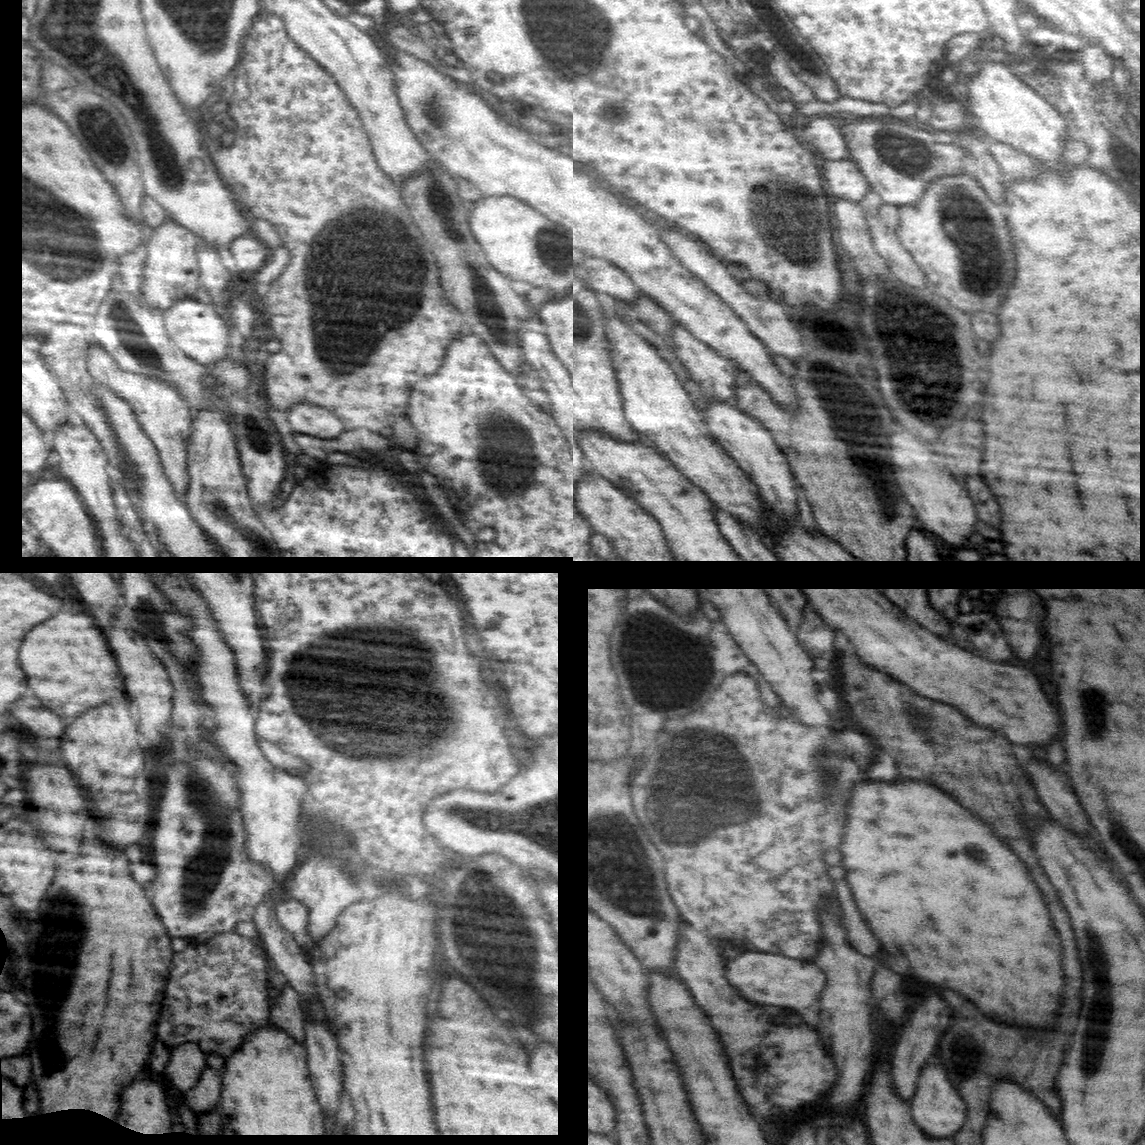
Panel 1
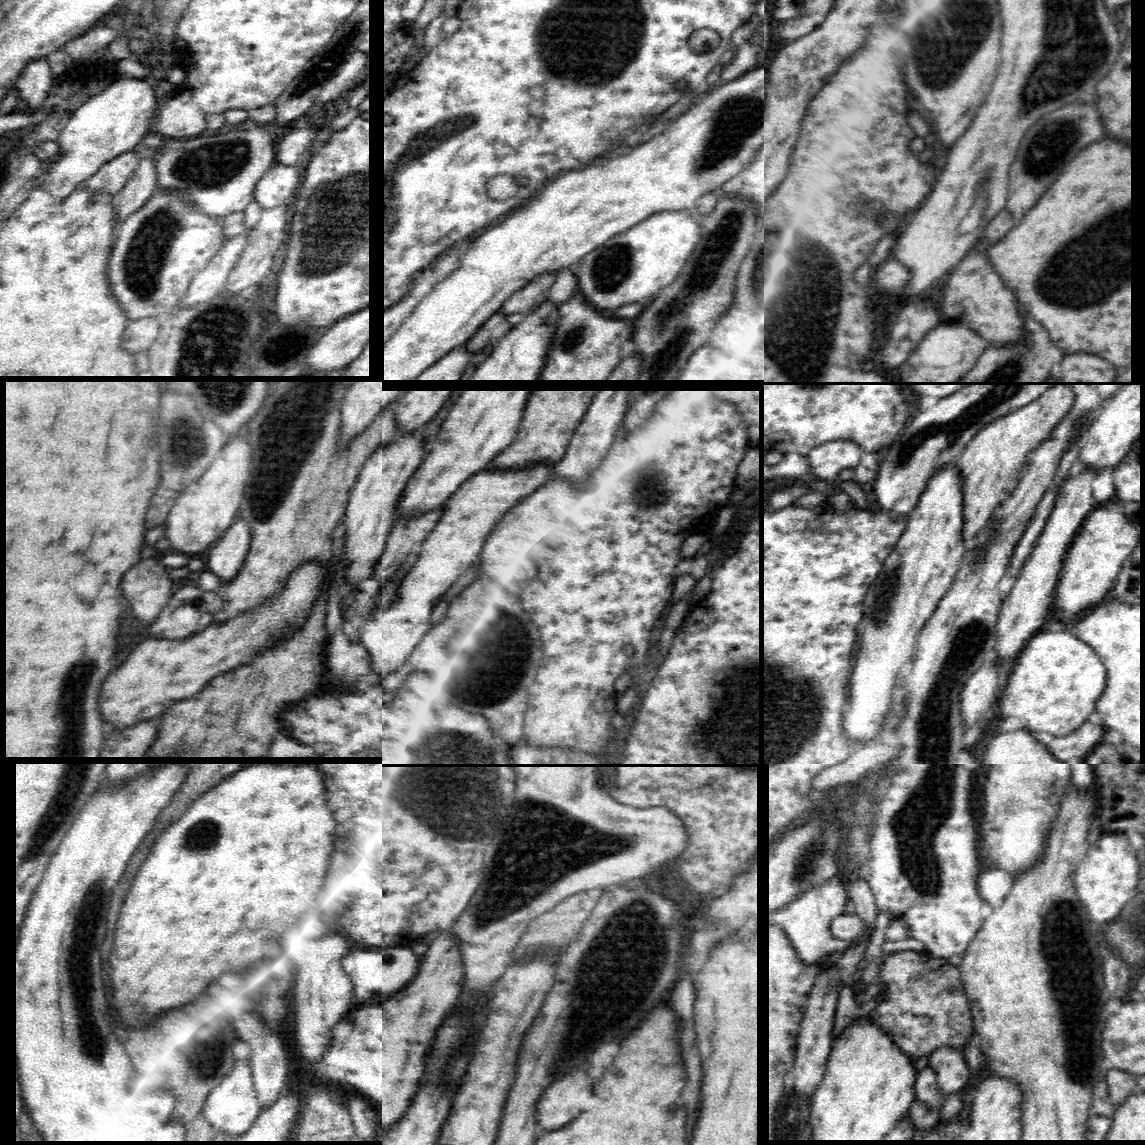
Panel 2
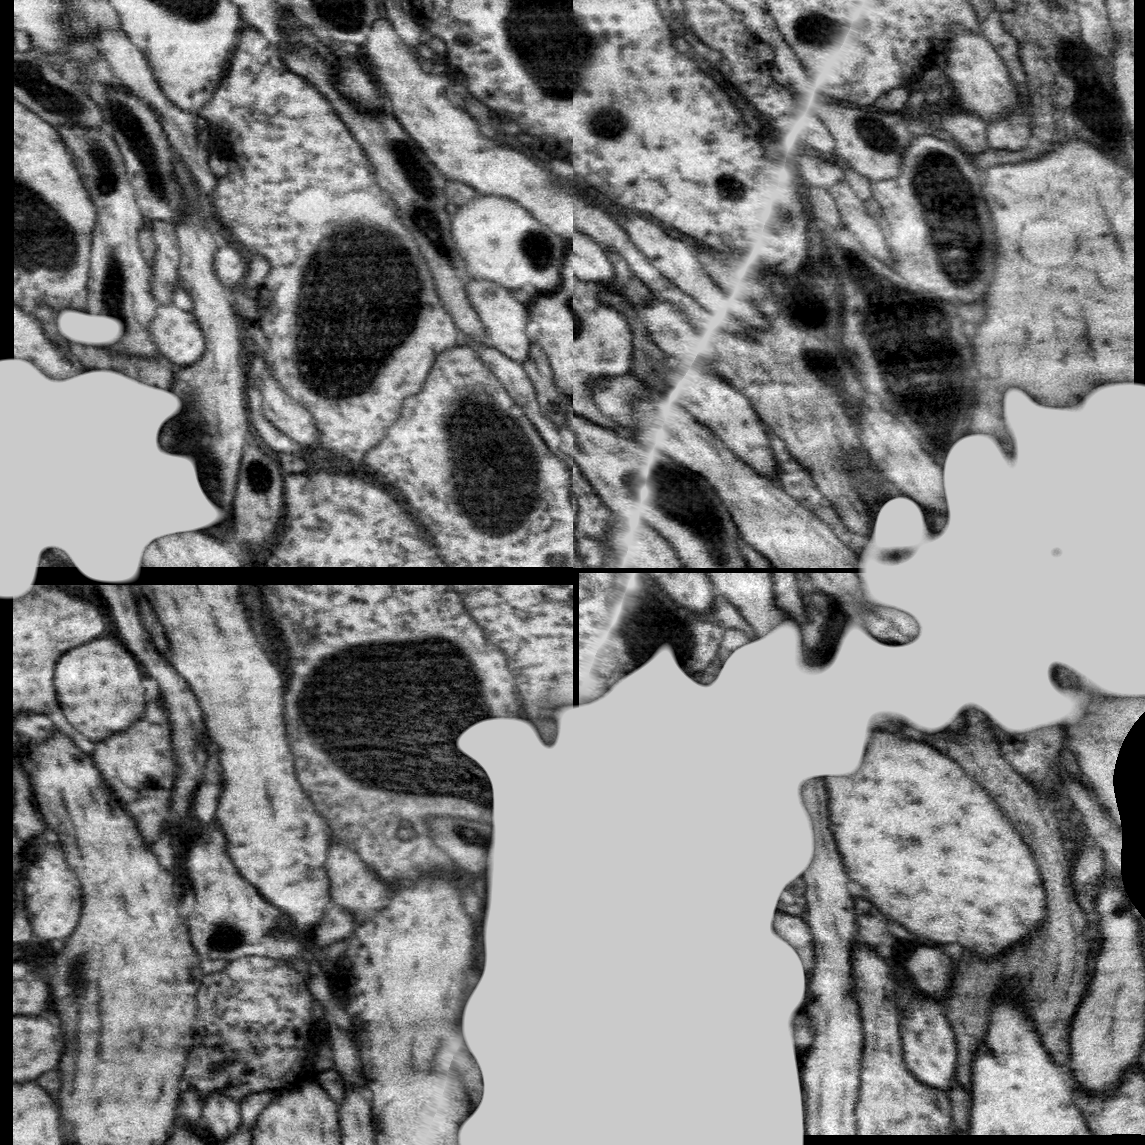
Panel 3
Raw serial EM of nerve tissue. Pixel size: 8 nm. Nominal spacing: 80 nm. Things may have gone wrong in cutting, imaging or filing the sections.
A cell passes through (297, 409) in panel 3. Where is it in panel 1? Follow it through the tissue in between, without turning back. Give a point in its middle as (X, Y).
(306, 418)

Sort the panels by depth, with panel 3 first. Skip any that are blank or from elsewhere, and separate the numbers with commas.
3, 1, 2

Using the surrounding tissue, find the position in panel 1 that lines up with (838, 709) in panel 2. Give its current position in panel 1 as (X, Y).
(281, 690)

